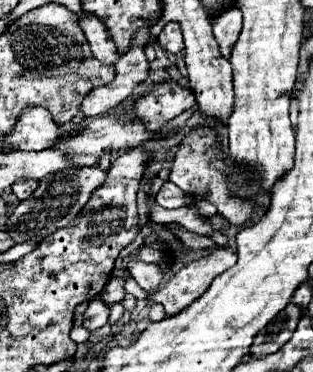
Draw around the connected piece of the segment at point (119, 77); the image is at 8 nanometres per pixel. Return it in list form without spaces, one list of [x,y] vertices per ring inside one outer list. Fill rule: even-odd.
[[[156,22],[148,24],[146,28],[140,28],[134,34],[130,50],[116,64],[114,82],[110,82],[108,86],[96,88],[94,92],[90,92],[90,96],[86,96],[86,100],[82,102],[82,112],[86,112],[86,116],[106,114],[114,106],[122,104],[132,94],[134,86],[138,86],[146,80],[148,70],[150,70],[150,62],[144,54],[144,48],[150,42],[150,28],[154,24]]]

